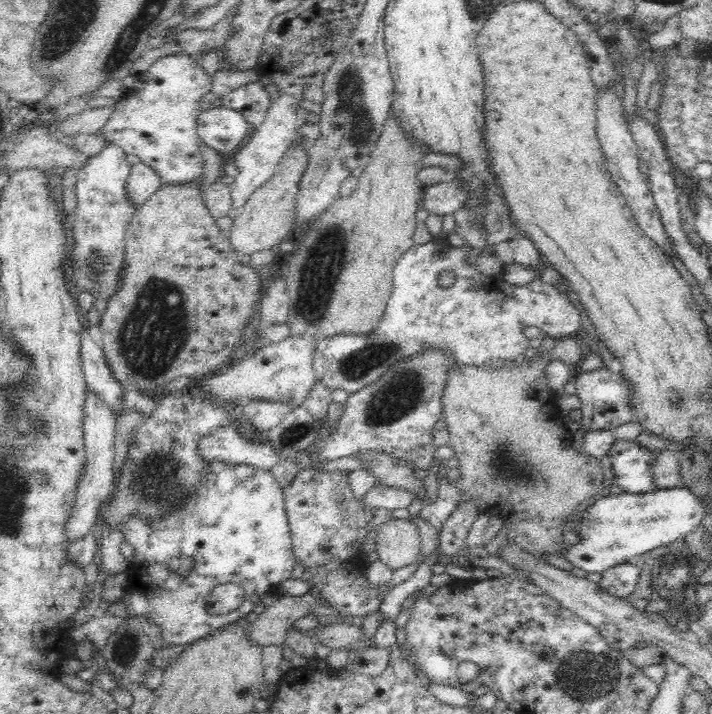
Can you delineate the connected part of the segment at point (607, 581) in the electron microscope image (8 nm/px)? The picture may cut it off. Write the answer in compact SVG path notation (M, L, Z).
M622 563L605 570L598 583L604 591L619 598L630 597L638 584L640 570L632 563Z

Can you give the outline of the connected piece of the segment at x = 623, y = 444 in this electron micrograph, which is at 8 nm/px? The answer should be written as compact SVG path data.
M618 439L601 459L605 480L622 487L627 494L647 494L657 490L653 464L657 450L650 450L636 439Z

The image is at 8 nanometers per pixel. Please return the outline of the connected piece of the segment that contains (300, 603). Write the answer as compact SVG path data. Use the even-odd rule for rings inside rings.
M312 590L296 597L279 595L278 599L270 606L265 606L264 613L259 614L250 624L246 635L263 647L280 645L284 642L290 625L322 604L321 596L317 596Z

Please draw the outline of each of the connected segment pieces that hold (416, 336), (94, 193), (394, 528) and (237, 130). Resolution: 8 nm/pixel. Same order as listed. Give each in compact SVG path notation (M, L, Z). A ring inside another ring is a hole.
M446 237L432 238L425 244L415 244L405 250L393 270L393 287L390 298L386 299L384 312L377 325L368 333L335 334L318 341L314 352L315 379L322 379L330 390L335 386L344 388L348 394L366 385L380 380L396 362L414 358L424 350L433 348L449 352L456 365L481 366L492 358L499 358L512 365L513 361L522 359L528 350L529 340L522 330L526 326L537 326L542 334L555 339L570 336L582 326L582 315L574 298L566 295L564 288L551 283L537 282L522 286L506 283L502 279L502 270L492 276L485 276L476 261L470 260L471 246L450 245ZM440 272L454 272L454 282L449 286L438 284Z
M105 141L105 145L88 160L88 164L76 172L76 212L73 214L73 234L75 238L74 255L74 276L77 282L78 292L89 288L94 294L100 292L101 296L106 299L116 290L118 274L124 262L123 250L125 241L125 232L128 223L132 220L136 208L127 200L125 195L125 184L131 171L132 164L126 159L127 152L116 145L114 142Z
M397 514L379 526L375 537L379 560L392 571L422 562L422 538L419 528L407 514Z
M222 105L202 110L197 119L199 139L220 154L234 154L250 133L251 129L244 116Z

